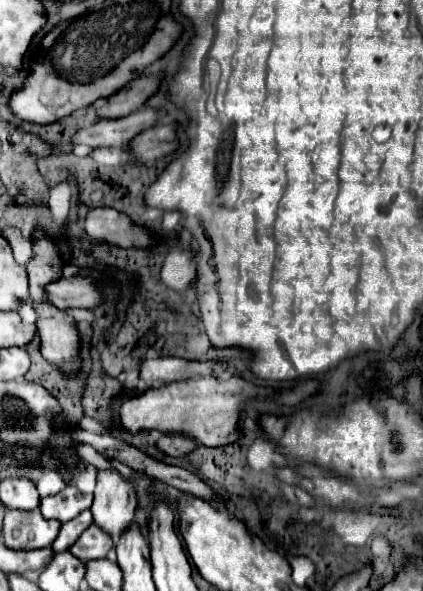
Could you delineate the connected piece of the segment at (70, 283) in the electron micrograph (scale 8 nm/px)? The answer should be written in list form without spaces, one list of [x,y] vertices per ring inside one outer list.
[[[60,278],[56,282],[50,282],[46,288],[48,302],[60,310],[66,308],[96,308],[102,302],[102,296],[98,288],[94,286],[94,280],[90,278]]]

